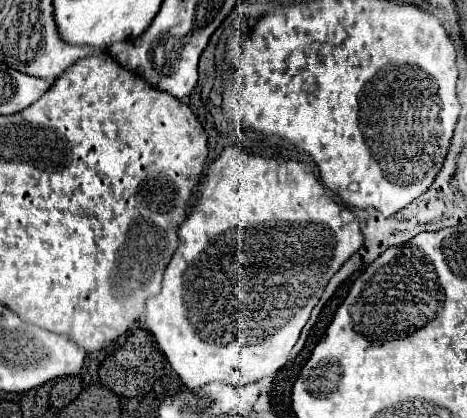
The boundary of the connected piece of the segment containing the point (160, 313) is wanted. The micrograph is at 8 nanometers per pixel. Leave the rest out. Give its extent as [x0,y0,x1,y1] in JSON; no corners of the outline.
[145,148,363,388]

